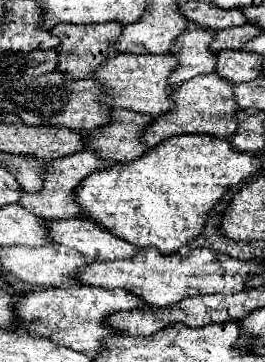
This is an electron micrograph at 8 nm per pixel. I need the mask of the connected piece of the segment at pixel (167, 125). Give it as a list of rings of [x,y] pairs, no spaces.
[[[214,73],[198,75],[180,87],[174,87],[170,93],[170,99],[174,101],[174,107],[160,117],[154,117],[150,125],[146,127],[142,141],[146,147],[156,147],[160,141],[172,137],[172,135],[186,135],[186,133],[204,133],[214,135],[218,139],[228,139],[234,135],[234,111],[238,111],[236,103],[232,101],[232,85],[220,79]]]

